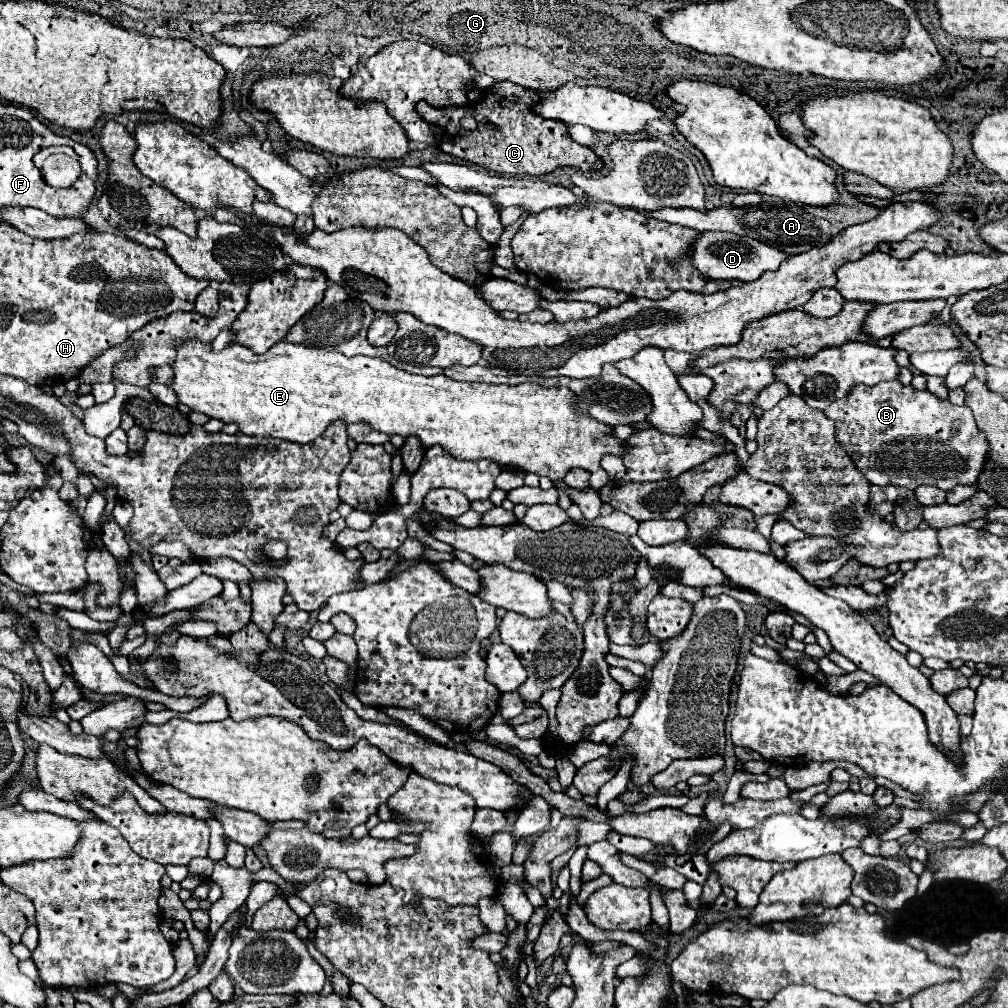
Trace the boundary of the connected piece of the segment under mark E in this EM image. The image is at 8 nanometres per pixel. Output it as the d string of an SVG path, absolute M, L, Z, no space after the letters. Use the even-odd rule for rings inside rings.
M197 340L179 346L177 352L179 354L173 362L175 380L171 388L177 392L181 404L187 404L191 410L203 412L225 424L233 422L247 436L271 436L307 444L335 422L343 422L345 426L363 422L371 426L371 430L389 436L399 434L405 440L409 436L417 436L425 448L439 444L459 460L489 458L497 464L515 464L537 476L549 476L553 482L561 480L567 470L579 466L591 472L593 490L601 490L607 484L607 474L599 464L601 456L623 454L621 440L611 436L611 428L607 424L593 420L583 410L575 410L575 396L567 388L543 388L535 382L517 386L457 382L443 374L409 374L375 356L347 358L339 352L289 342L277 342L261 356L239 344L231 344L223 352L215 354L209 344L201 344Z

